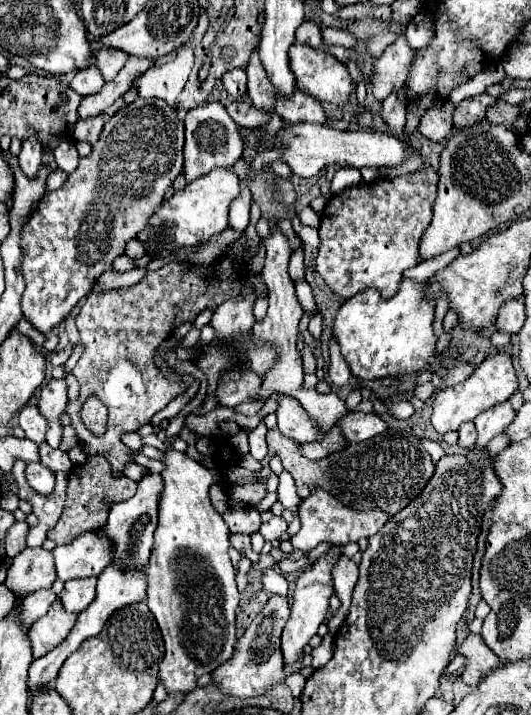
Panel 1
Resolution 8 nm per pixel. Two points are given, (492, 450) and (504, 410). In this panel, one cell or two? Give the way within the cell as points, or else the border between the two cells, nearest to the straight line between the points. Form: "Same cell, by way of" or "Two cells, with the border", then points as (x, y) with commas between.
Two cells, with the border (484, 448), (485, 446), (487, 446), (490, 440), (495, 438), (500, 433), (506, 431)

